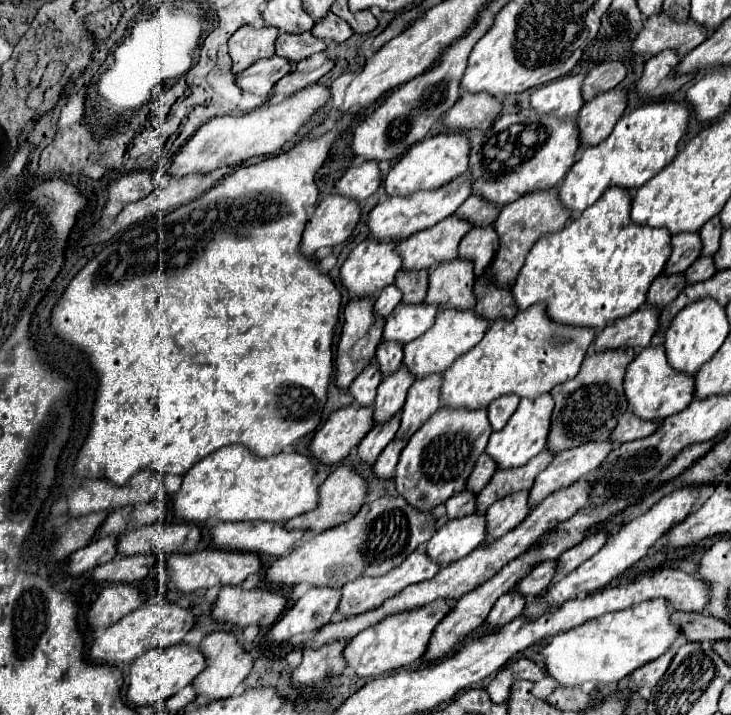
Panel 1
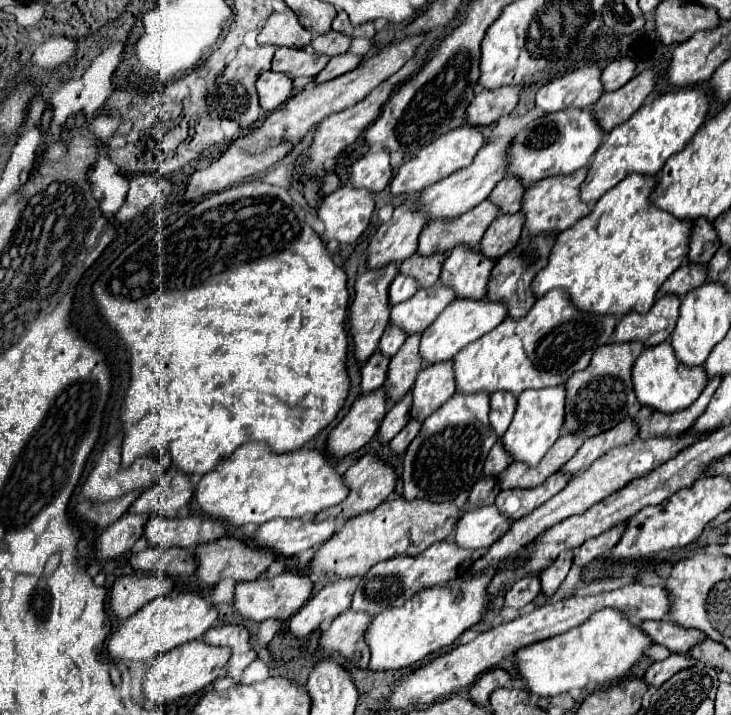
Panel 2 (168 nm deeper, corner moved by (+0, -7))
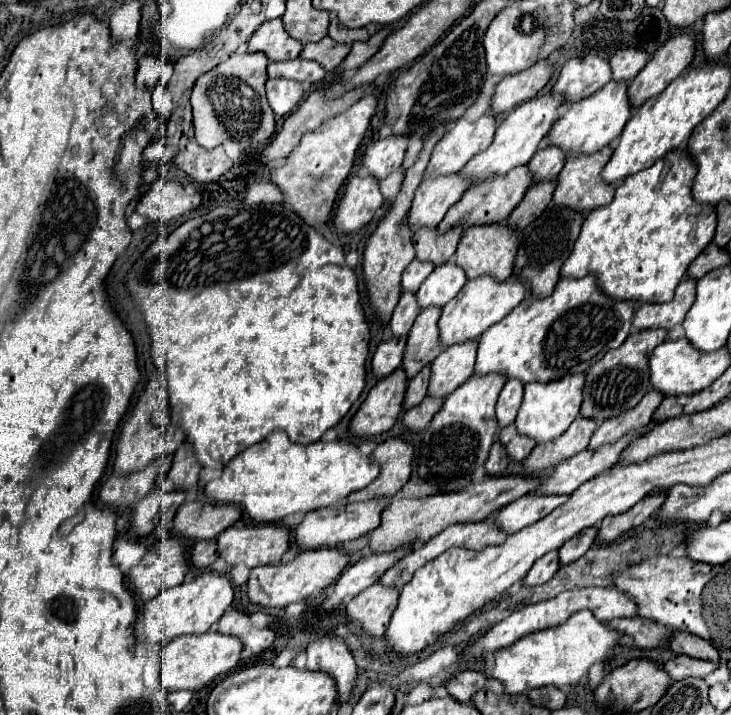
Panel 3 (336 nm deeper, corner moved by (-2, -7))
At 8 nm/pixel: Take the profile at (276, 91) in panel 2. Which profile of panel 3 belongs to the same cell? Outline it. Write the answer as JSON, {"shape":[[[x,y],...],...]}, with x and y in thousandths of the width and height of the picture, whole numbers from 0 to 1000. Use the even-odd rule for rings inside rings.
{"shape":[[[369,109],[364,115],[364,134],[378,162],[394,162],[410,143],[416,126],[408,115],[391,109]]]}

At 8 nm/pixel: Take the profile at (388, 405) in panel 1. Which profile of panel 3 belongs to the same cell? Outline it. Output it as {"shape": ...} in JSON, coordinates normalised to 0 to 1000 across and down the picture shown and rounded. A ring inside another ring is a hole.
{"shape":[[[580,434],[580,439],[572,439],[550,501],[550,515],[555,520],[555,529],[564,531],[583,509],[588,509],[602,492],[602,476],[599,476],[599,450],[602,434]]]}

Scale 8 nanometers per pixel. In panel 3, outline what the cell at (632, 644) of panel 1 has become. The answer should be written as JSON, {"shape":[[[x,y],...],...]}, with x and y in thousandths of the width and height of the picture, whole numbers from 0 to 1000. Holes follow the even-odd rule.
{"shape":[[[796,853],[782,859],[782,864],[777,864],[777,870],[769,876],[731,884],[703,898],[703,903],[681,909],[676,915],[676,937],[665,937],[665,943],[670,948],[687,951],[692,957],[692,971],[722,971],[728,962],[744,959],[780,959],[793,954],[810,929],[837,923],[848,892],[848,884],[821,870],[807,853]]]}

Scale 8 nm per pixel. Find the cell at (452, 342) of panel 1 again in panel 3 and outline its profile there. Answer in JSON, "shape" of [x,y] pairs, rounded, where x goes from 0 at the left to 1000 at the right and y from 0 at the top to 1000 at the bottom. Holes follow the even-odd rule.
{"shape":[[[668,386],[640,392],[635,397],[635,403],[629,406],[629,411],[624,411],[624,417],[618,422],[613,422],[613,428],[607,428],[605,442],[599,448],[605,484],[613,487],[613,484],[621,484],[621,481],[651,476],[670,456],[676,456],[679,450],[692,445],[717,420],[720,406],[722,406],[722,400],[717,400],[706,389],[698,389],[692,394],[679,394],[676,389],[668,389]]]}

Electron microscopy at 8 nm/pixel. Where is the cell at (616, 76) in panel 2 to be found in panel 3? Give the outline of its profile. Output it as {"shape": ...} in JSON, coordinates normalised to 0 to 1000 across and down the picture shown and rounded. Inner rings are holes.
{"shape":[[[854,67],[845,70],[837,81],[834,81],[834,95],[837,95],[837,109],[843,115],[848,112],[865,112],[884,90],[886,76],[870,67]]]}

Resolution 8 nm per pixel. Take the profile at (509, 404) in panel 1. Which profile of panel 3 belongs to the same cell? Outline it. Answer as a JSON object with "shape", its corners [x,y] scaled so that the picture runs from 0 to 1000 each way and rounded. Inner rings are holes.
{"shape":[[[692,534],[689,537],[689,543],[681,554],[681,565],[679,565],[679,585],[681,585],[684,599],[703,590],[709,571],[714,565],[714,551],[717,551],[717,540],[711,540],[711,534]]]}

